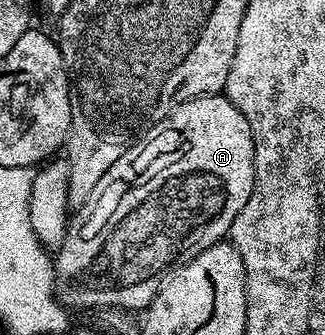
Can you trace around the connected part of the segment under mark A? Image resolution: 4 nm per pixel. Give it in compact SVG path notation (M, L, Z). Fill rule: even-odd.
M223 94L217 96L198 96L196 100L184 100L176 103L175 107L171 109L171 112L160 124L152 124L151 127L147 129L142 139L135 143L129 150L125 150L125 154L121 154L121 158L117 158L117 162L113 162L113 166L109 166L109 170L105 170L105 178L101 178L101 182L97 182L96 188L93 189L93 194L89 194L89 198L85 203L70 217L65 238L53 256L55 269L55 298L68 310L74 310L74 308L107 308L103 310L127 310L123 308L146 309L147 305L151 304L153 298L159 293L159 287L161 287L166 277L170 276L176 268L183 267L184 264L187 264L193 258L197 258L197 256L205 250L209 250L209 246L220 243L220 241L230 233L231 227L233 226L233 218L237 218L237 214L241 214L241 206L245 206L245 202L249 202L249 194L253 194L254 185L255 143L253 142L253 134L249 130L249 122L245 122L245 114L241 114L241 110L237 110L237 106L233 106L233 102L227 99L226 95Z

